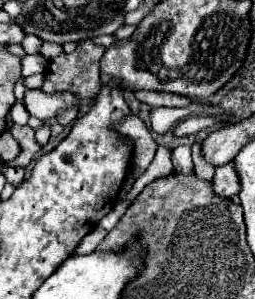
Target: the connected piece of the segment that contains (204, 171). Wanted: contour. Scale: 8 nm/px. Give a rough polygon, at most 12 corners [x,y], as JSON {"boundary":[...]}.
{"boundary":[[193,142],[195,174],[201,180],[211,180],[215,166],[203,160],[201,144]]}

